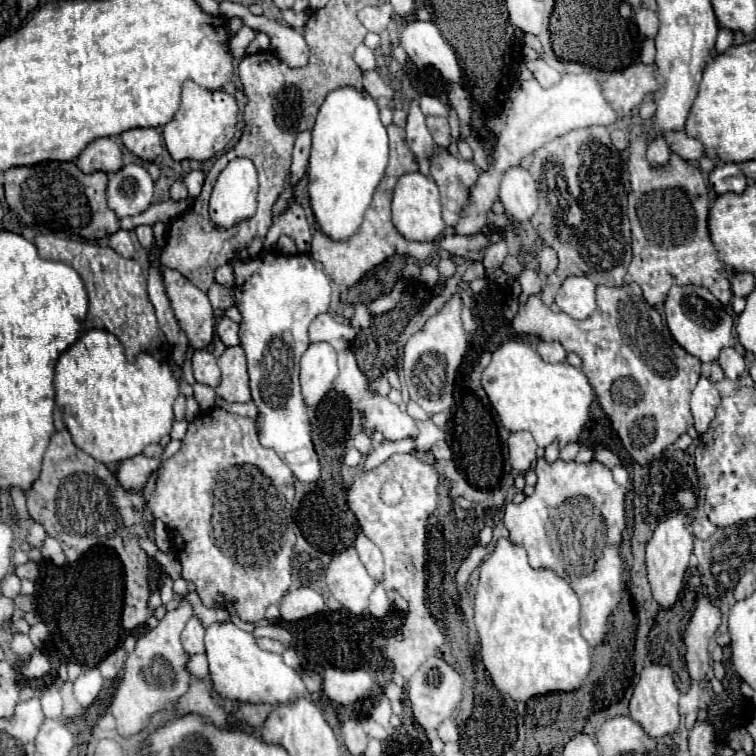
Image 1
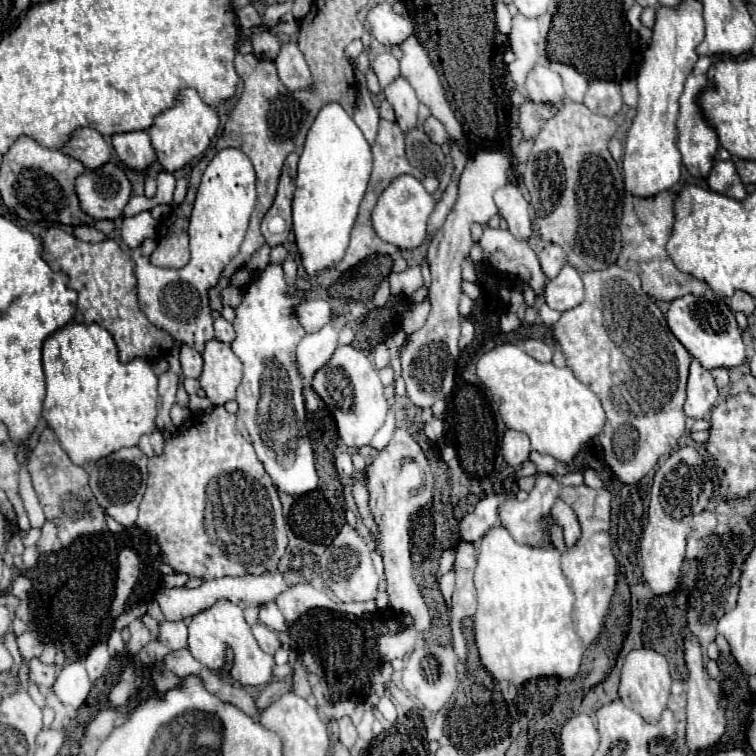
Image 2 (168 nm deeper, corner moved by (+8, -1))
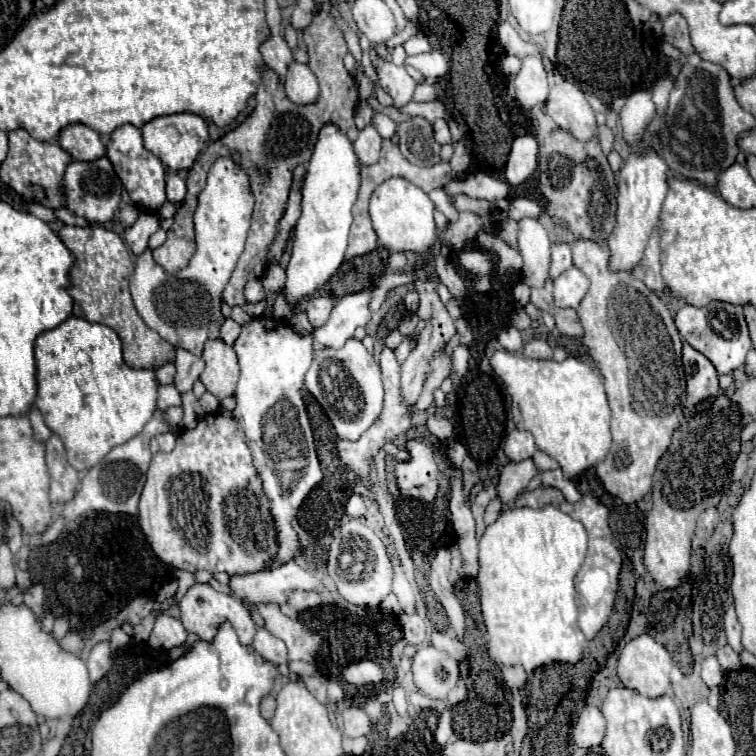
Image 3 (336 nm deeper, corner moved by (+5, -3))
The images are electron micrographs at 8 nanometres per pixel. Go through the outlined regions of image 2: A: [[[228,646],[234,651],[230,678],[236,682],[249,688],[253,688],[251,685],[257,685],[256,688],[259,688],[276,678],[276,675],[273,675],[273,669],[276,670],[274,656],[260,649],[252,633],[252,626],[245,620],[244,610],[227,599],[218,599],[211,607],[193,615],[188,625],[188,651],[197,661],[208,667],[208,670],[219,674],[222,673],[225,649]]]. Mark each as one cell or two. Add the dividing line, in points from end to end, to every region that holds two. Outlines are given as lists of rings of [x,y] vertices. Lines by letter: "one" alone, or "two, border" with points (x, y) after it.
A: one

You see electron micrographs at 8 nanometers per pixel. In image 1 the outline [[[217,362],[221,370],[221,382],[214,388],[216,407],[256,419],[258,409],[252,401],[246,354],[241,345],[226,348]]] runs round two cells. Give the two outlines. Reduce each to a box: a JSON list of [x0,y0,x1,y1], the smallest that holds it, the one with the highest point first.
[[214,345,252,403],[216,396,258,419]]

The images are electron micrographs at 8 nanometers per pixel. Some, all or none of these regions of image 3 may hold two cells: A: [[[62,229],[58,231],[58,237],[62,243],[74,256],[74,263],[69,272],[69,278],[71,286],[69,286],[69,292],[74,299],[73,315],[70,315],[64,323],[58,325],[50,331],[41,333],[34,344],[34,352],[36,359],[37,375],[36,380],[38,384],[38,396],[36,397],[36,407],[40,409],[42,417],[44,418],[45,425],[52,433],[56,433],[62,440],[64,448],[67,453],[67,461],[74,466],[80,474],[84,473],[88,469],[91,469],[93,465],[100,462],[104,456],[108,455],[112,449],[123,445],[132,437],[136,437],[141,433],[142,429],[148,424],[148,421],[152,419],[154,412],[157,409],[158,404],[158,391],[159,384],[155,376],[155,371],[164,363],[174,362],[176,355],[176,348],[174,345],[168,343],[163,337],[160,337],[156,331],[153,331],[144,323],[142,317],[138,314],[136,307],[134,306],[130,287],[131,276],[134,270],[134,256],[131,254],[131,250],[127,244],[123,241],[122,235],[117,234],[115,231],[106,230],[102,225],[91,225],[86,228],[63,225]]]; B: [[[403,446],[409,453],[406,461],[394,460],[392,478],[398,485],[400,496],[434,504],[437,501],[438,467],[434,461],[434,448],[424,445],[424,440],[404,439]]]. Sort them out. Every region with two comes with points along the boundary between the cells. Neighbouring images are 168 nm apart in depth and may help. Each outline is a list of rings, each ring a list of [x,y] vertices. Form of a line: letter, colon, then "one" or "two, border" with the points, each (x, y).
A: two, border (73, 315), (109, 326), (121, 342), (123, 360), (134, 368), (150, 368), (154, 372)
B: one

